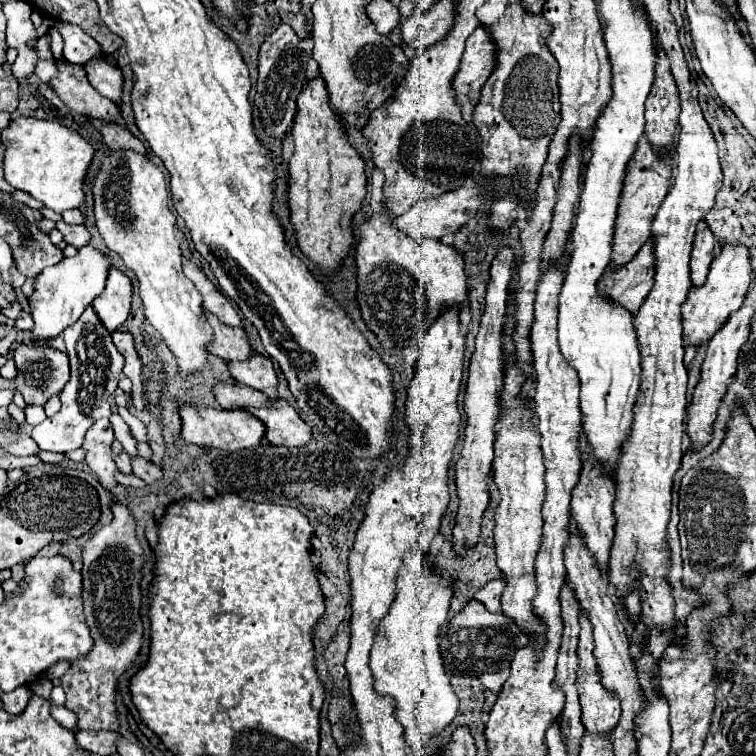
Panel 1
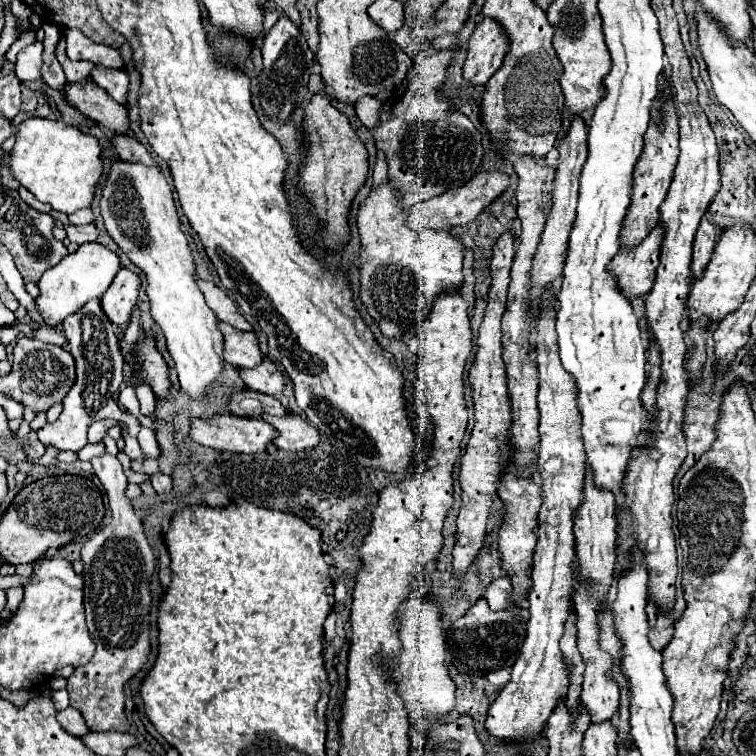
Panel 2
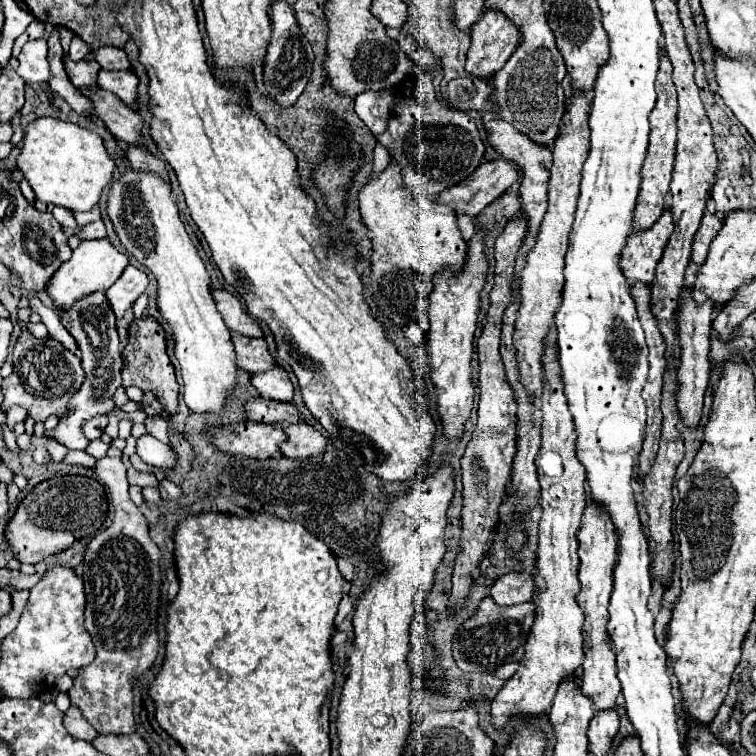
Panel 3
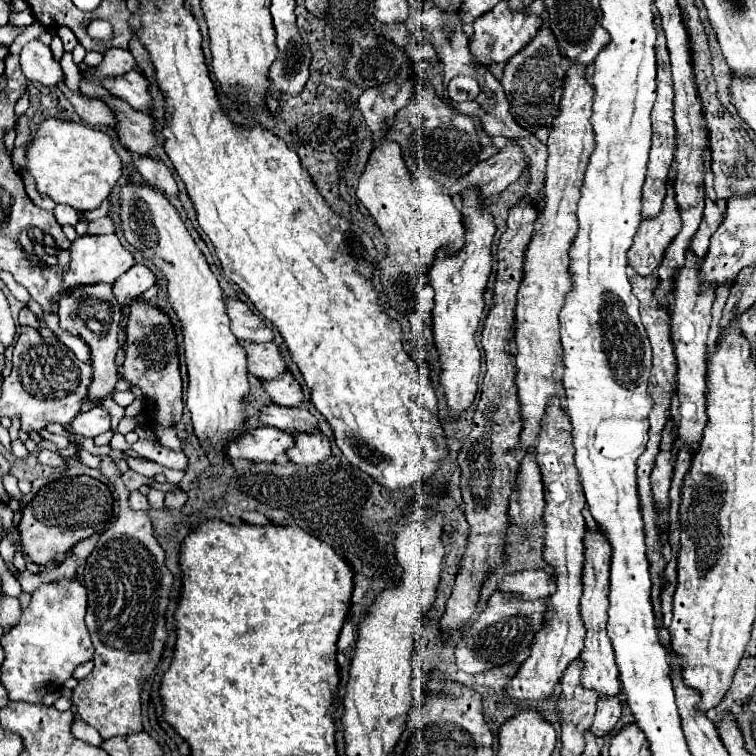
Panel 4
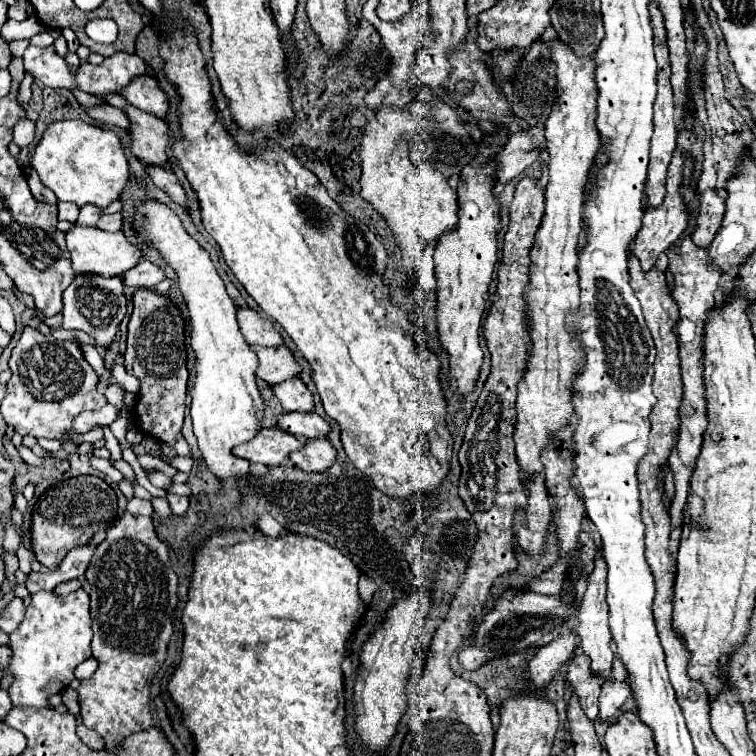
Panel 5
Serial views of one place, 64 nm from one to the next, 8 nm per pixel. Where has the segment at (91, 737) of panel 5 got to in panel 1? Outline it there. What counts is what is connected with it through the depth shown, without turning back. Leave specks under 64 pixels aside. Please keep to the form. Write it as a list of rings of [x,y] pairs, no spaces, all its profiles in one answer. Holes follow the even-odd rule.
[[[52,704],[52,718],[54,718],[56,722],[60,722],[64,728],[76,732],[76,716],[74,716],[72,710],[68,710],[68,708],[64,708],[64,706],[54,706],[54,704]]]

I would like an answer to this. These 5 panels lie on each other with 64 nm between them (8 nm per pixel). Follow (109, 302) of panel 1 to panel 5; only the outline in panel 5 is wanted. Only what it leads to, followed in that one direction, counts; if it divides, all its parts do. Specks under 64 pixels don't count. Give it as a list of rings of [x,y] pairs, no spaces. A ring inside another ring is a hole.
[[[140,260],[122,278],[124,278],[126,292],[130,294],[128,288],[150,288],[150,286],[156,286],[158,282],[162,282],[166,278],[166,272],[160,266],[156,266],[154,262],[150,262],[150,260]]]

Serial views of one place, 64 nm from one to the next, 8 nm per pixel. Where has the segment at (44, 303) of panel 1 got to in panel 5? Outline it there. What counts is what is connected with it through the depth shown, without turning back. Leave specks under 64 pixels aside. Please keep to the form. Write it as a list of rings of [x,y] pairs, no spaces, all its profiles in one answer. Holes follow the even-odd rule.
[[[72,226],[66,234],[66,242],[68,242],[68,250],[72,250],[72,268],[76,274],[104,274],[104,276],[118,276],[124,274],[126,270],[134,268],[140,258],[142,258],[142,250],[140,246],[132,244],[126,234],[120,232],[104,232],[100,228],[94,226]]]

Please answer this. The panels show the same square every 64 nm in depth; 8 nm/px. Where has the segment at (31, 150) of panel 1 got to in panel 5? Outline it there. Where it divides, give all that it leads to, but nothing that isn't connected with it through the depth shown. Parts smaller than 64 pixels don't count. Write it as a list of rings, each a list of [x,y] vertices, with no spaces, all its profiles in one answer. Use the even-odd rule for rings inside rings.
[[[84,120],[50,124],[34,150],[32,168],[38,172],[42,184],[54,190],[60,202],[74,202],[78,206],[96,204],[106,208],[122,196],[134,178],[120,136],[114,130],[100,128]]]

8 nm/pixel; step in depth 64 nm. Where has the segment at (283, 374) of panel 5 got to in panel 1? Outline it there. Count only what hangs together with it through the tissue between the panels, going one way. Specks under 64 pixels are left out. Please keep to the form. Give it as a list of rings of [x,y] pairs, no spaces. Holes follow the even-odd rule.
[[[208,312],[208,322],[214,328],[214,342],[210,348],[214,356],[220,356],[226,362],[238,362],[238,360],[248,360],[248,356],[254,354],[246,330],[226,326],[210,312]]]

